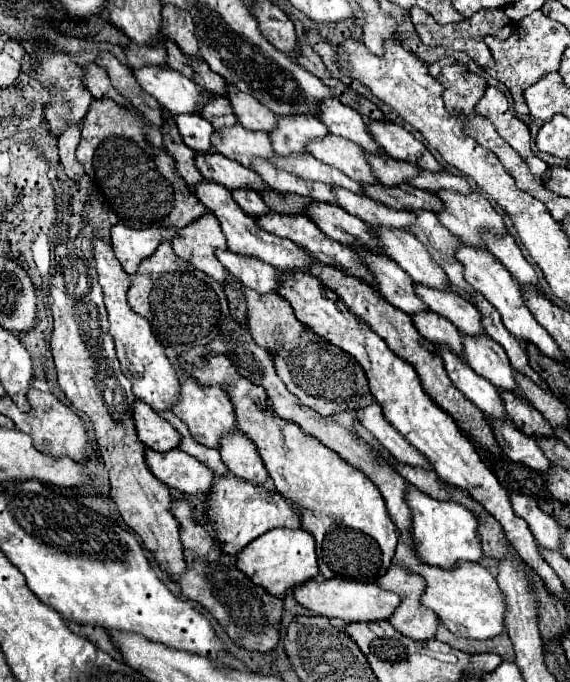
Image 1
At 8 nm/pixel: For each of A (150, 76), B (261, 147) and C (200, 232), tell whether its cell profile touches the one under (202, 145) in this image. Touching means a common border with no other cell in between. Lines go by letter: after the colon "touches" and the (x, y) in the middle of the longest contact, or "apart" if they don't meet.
A: touches (188, 113)
B: touches (214, 142)
C: apart

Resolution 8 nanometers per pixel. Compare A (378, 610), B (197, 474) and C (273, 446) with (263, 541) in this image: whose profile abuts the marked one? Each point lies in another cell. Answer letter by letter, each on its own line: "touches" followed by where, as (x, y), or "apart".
A: touches (306, 582)
B: apart
C: touches (315, 548)

